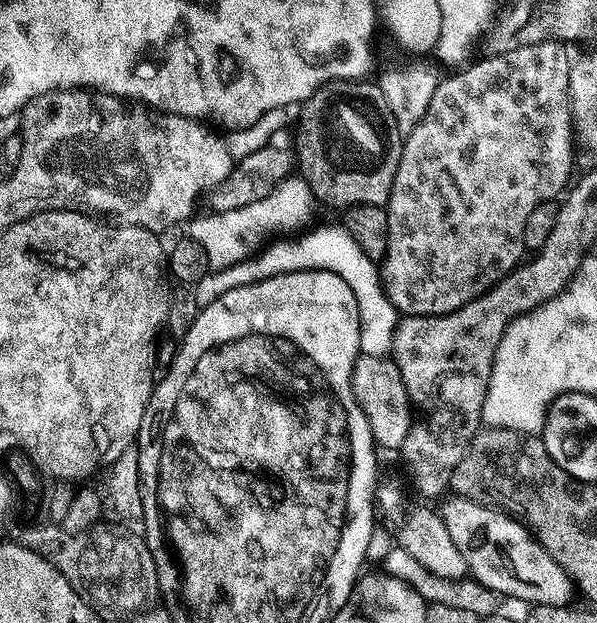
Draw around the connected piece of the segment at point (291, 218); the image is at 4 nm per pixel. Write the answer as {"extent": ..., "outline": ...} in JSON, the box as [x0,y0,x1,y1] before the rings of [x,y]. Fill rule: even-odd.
{"extent":[185,174,317,272],"outline":[[[292,174],[282,180],[269,194],[265,194],[265,198],[249,206],[241,206],[237,210],[225,210],[224,212],[208,211],[207,216],[196,215],[186,225],[188,228],[185,236],[186,239],[197,242],[201,250],[205,250],[208,269],[211,272],[220,272],[233,266],[239,260],[247,259],[252,250],[258,249],[264,243],[263,235],[266,232],[295,234],[306,229],[312,223],[310,220],[315,208],[317,209],[317,201],[307,183],[302,176]]]}

